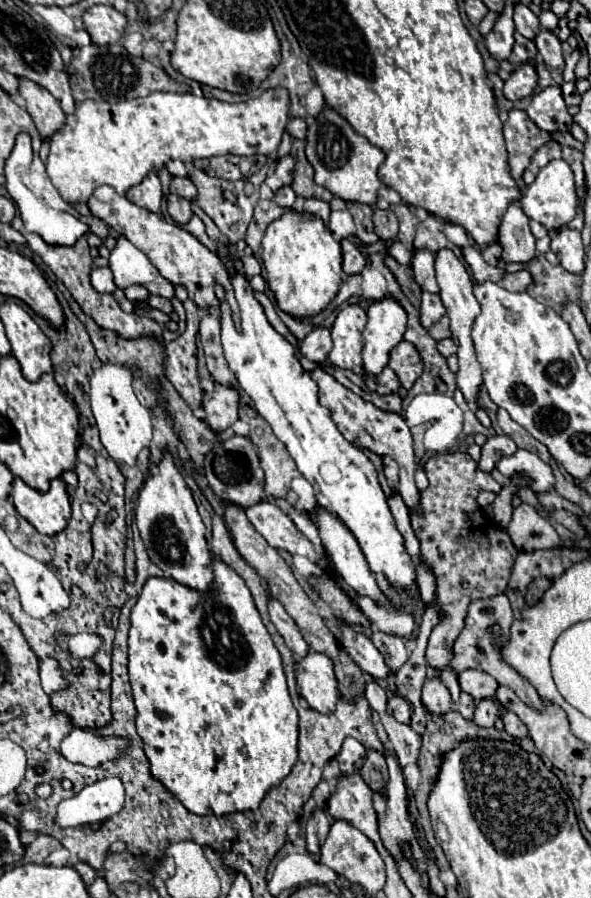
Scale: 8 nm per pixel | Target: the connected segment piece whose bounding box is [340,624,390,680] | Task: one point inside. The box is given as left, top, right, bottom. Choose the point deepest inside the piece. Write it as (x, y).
(363, 652)

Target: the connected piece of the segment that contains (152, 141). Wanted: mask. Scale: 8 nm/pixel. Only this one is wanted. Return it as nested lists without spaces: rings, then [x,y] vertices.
[[[270,88],[266,92],[262,92],[260,96],[256,98],[250,98],[246,102],[224,102],[224,100],[216,100],[216,98],[204,98],[204,96],[196,96],[196,94],[168,94],[168,92],[152,92],[144,98],[132,98],[132,100],[124,100],[124,102],[102,102],[102,100],[84,100],[80,104],[76,104],[76,110],[74,114],[68,114],[66,116],[66,122],[64,126],[52,136],[52,144],[50,144],[50,156],[46,160],[46,172],[52,180],[52,184],[58,188],[60,196],[74,204],[74,202],[88,202],[88,198],[92,196],[94,188],[102,186],[102,184],[108,184],[112,186],[118,194],[126,194],[126,190],[130,190],[132,186],[140,184],[146,174],[150,170],[160,170],[164,166],[166,160],[182,160],[182,162],[194,162],[198,158],[212,158],[212,156],[224,156],[224,154],[236,154],[236,156],[252,156],[252,154],[264,154],[264,156],[270,156],[278,150],[280,146],[280,140],[282,140],[282,134],[290,122],[290,94],[286,88]]]

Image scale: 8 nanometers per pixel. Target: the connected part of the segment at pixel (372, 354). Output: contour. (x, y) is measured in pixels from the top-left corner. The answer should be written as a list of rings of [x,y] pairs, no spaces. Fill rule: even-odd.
[[[384,298],[378,302],[372,302],[368,308],[368,324],[364,328],[364,350],[362,350],[362,360],[364,360],[364,374],[366,376],[376,376],[382,372],[382,368],[388,364],[388,354],[390,350],[402,340],[406,330],[406,312],[404,308],[392,300]]]

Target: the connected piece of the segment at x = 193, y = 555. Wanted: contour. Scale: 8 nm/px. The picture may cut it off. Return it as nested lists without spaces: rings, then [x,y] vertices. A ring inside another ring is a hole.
[[[168,452],[138,492],[136,526],[140,530],[150,560],[164,572],[166,578],[172,578],[178,584],[184,584],[198,592],[204,592],[208,590],[208,586],[212,586],[214,574],[212,554],[204,536],[206,526],[196,510],[196,502],[192,498],[190,488],[186,486]]]

